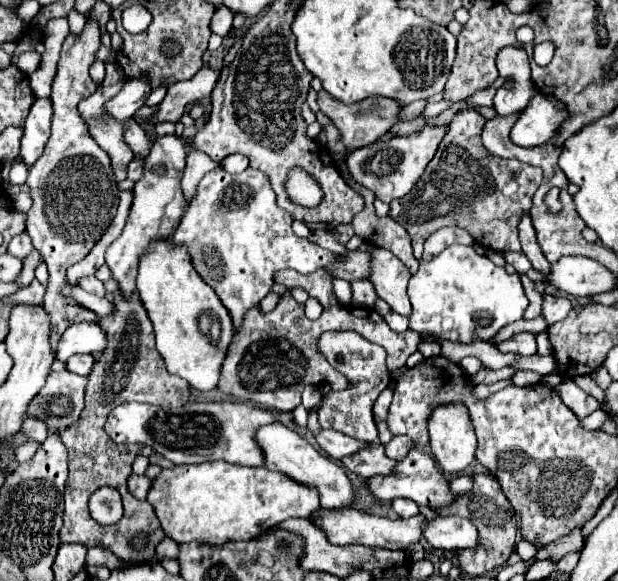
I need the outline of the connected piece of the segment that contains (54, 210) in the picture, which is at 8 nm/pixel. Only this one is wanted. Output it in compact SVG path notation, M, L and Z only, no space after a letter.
M88 22L80 36L68 34L60 60L58 60L50 96L53 108L52 132L46 142L44 154L36 164L30 166L30 174L26 184L32 190L32 208L26 218L26 232L32 238L34 248L44 256L44 262L50 272L50 280L46 286L44 308L50 316L50 346L52 354L56 352L56 344L62 332L70 324L78 324L82 320L98 320L98 316L90 310L68 304L60 296L60 288L66 284L66 268L82 260L92 246L102 238L110 220L114 218L118 206L118 186L112 176L112 166L108 154L90 138L86 124L78 114L78 102L94 94L100 86L92 82L88 68L94 62L94 54L100 46L100 28L94 22Z

